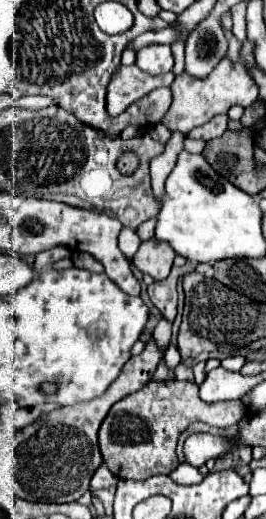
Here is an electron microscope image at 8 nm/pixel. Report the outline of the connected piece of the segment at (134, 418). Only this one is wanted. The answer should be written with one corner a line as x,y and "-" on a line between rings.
169,379
169,381
149,381
143,389
117,401
111,407
109,415
103,419
101,429
99,429
99,449
111,473
119,479
147,479
153,475
169,475
179,465
177,455
175,455
177,439
191,423
203,421
213,427
231,427
231,425
237,425
239,419
245,415
243,401
217,401
209,405
201,401
197,393
199,393
199,387
195,381

